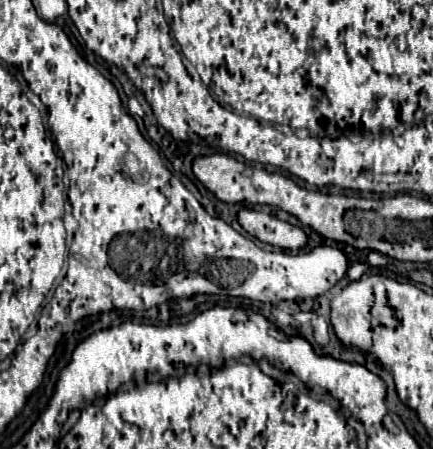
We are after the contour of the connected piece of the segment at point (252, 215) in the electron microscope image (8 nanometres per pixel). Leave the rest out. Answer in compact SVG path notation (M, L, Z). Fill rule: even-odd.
M243 209L239 213L239 223L249 235L281 249L301 249L307 245L307 235L303 229L261 211Z

